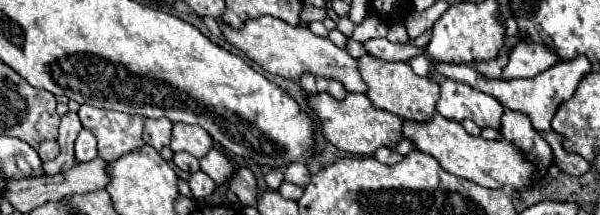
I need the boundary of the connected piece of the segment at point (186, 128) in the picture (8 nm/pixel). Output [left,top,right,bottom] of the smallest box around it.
[171,122,213,158]

